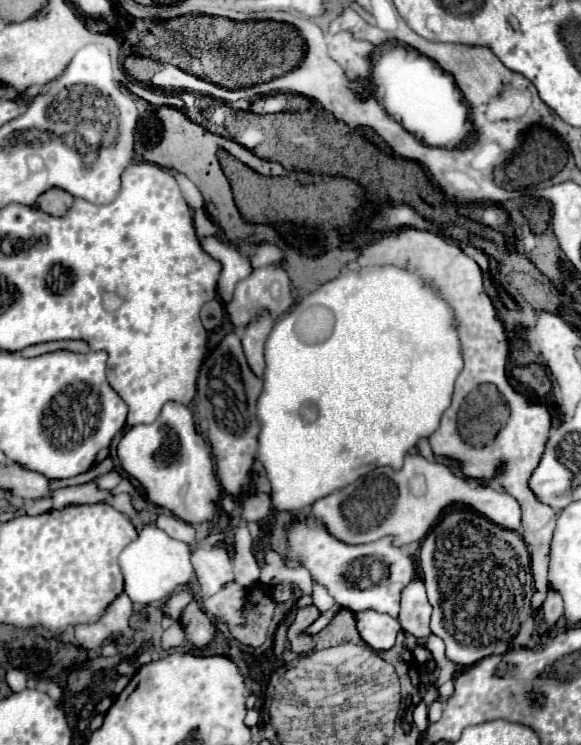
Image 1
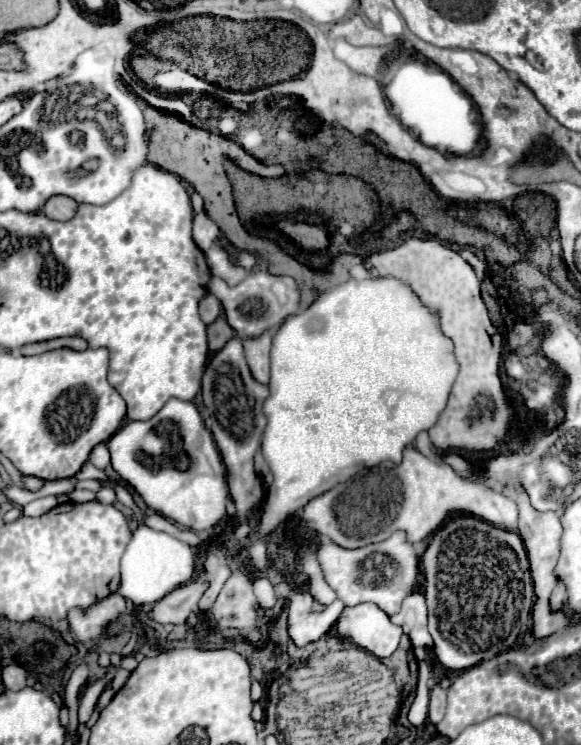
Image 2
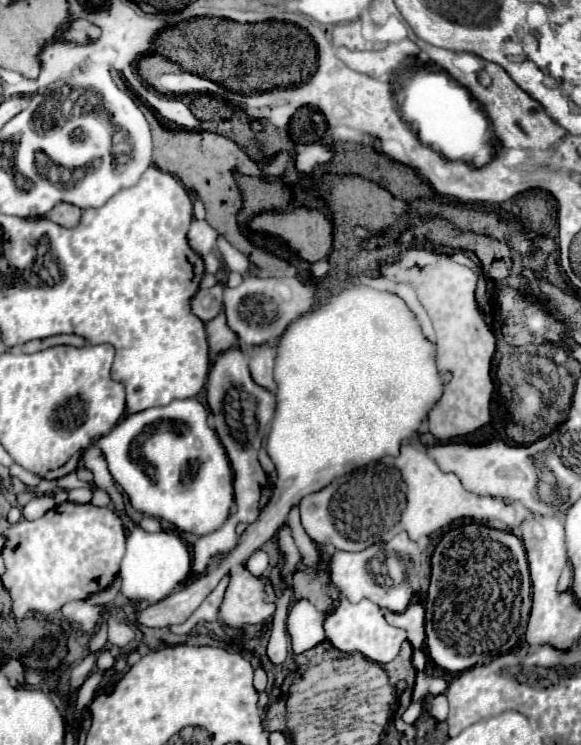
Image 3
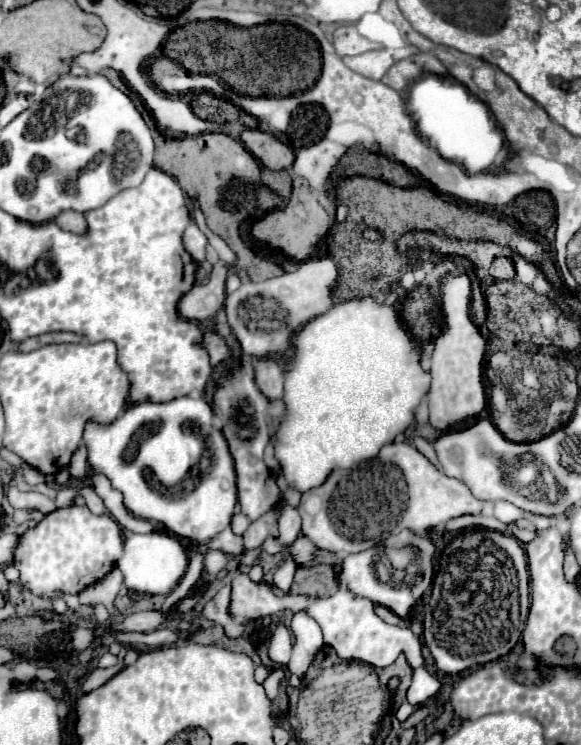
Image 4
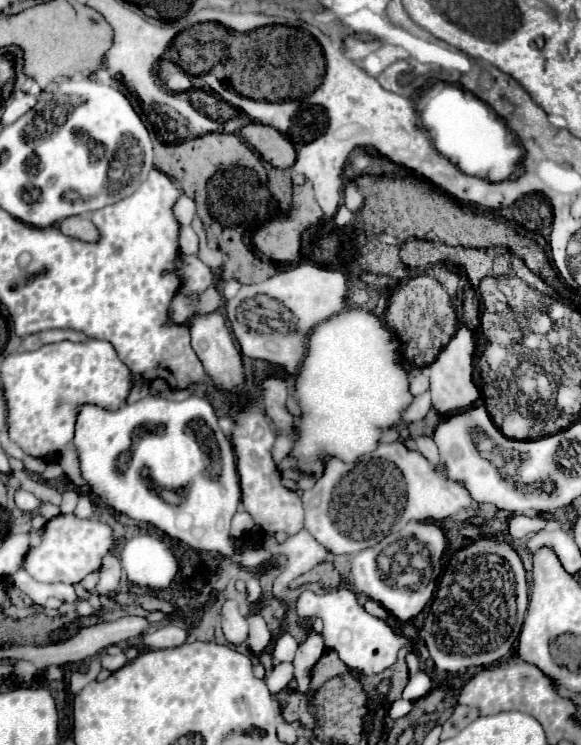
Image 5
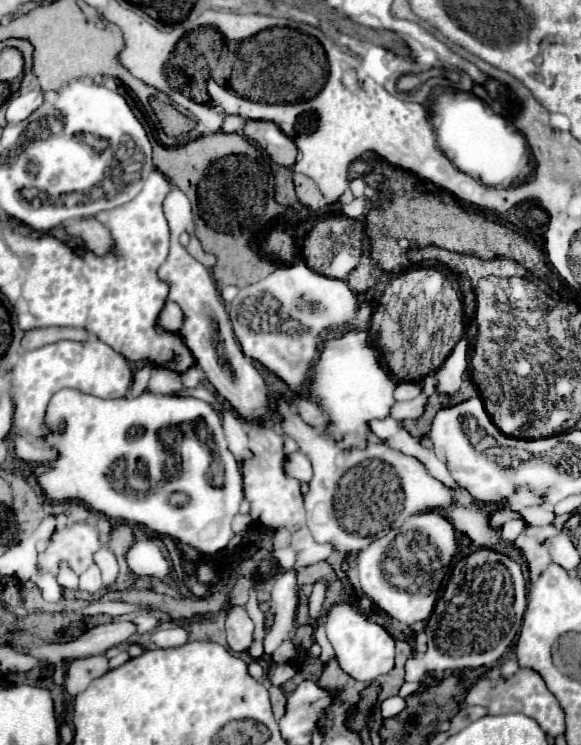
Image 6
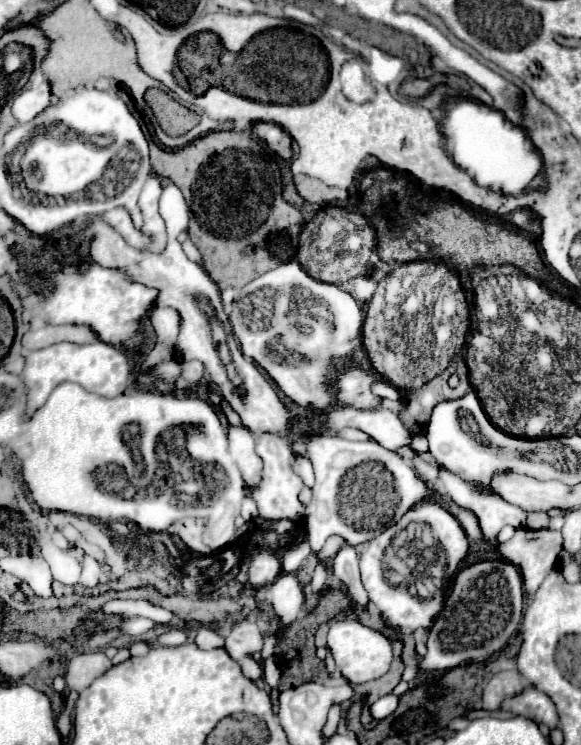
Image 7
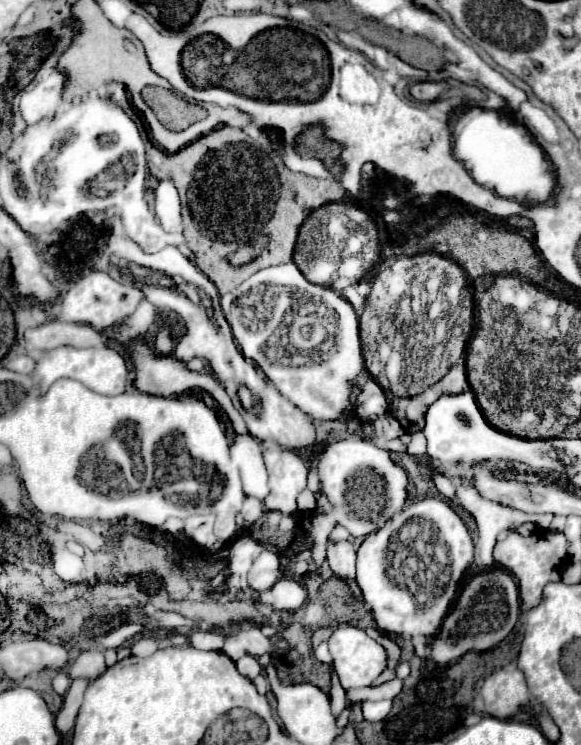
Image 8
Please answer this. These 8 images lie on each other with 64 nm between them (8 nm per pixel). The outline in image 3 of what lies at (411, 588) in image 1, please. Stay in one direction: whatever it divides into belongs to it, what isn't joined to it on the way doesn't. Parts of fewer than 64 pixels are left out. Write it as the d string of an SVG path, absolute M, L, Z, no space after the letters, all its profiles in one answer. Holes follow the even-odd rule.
M410 602L408 608L400 614L392 614L386 612L386 622L390 622L392 626L398 626L402 630L406 630L408 640L414 644L414 648L422 648L424 640L426 640L426 632L424 632L424 606L420 602Z

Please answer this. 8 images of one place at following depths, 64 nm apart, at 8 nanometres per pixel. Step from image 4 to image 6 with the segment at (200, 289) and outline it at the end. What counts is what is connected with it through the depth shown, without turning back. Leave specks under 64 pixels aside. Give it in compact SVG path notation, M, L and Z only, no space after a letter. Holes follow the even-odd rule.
M166 302L164 310L162 310L162 318L158 318L158 324L162 326L162 330L170 330L170 332L178 332L184 324L184 312L176 302Z

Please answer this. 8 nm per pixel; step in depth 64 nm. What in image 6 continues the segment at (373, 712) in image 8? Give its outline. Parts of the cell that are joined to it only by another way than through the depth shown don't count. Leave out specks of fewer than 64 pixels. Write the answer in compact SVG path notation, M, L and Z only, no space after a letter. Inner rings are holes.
M394 696L394 698L388 698L388 700L382 702L380 714L382 714L384 718L392 718L392 716L398 716L404 708L406 708L406 700L400 698L400 696Z

